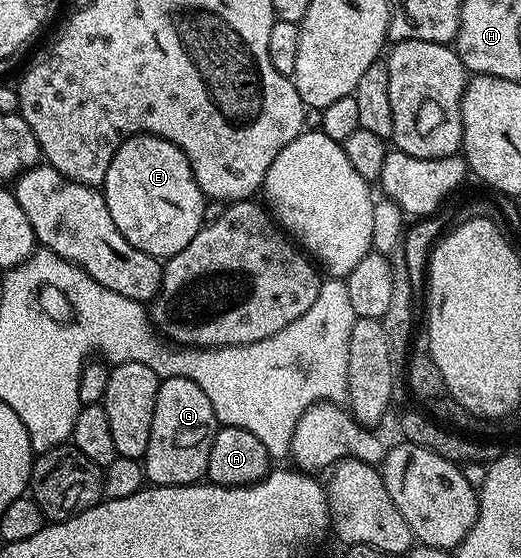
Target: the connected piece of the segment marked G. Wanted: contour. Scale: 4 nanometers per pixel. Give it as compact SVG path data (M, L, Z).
M165 377L159 382L153 411L153 431L145 458L145 477L151 485L194 485L204 480L211 440L217 422L213 403L188 377Z

